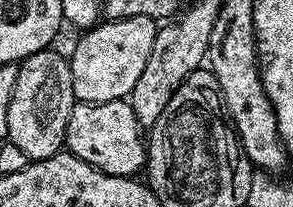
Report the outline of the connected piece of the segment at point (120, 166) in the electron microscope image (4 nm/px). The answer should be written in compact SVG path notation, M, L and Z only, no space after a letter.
M119 98L109 102L77 102L70 112L70 124L66 124L64 144L67 153L78 156L86 164L98 168L104 174L113 174L123 178L139 175L146 166L146 134L134 116L131 101Z

